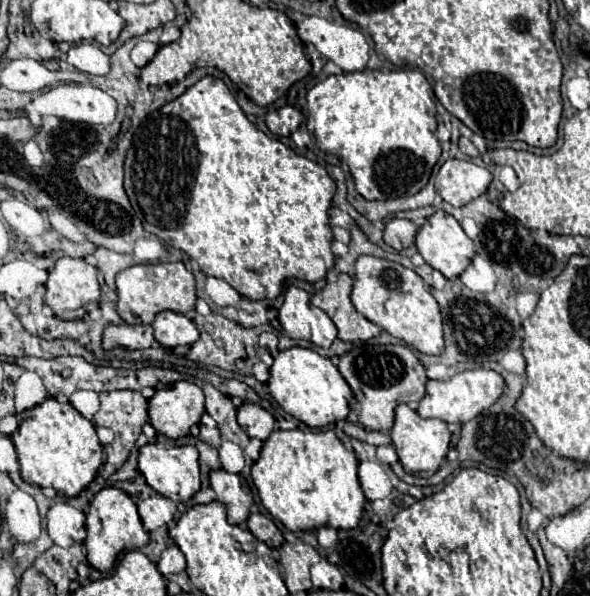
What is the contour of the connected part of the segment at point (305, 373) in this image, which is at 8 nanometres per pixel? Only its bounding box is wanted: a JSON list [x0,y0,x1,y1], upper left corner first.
[268,346,354,428]

